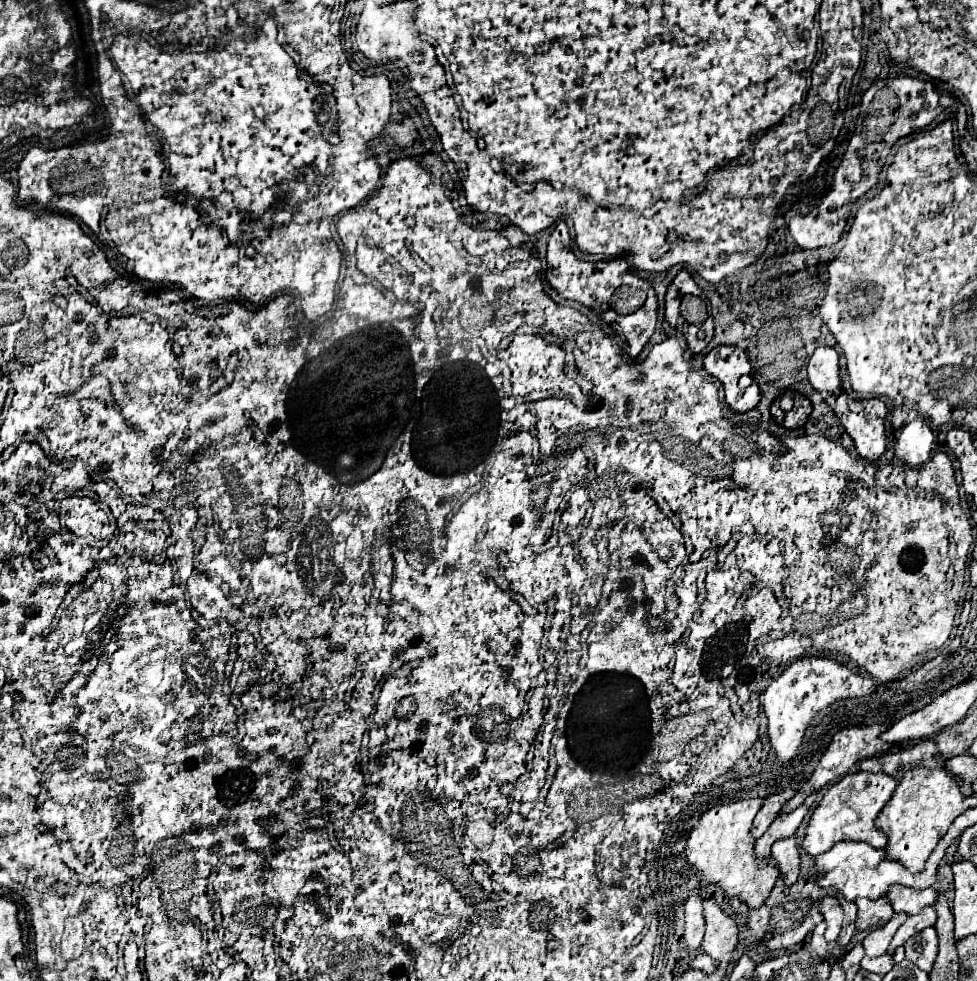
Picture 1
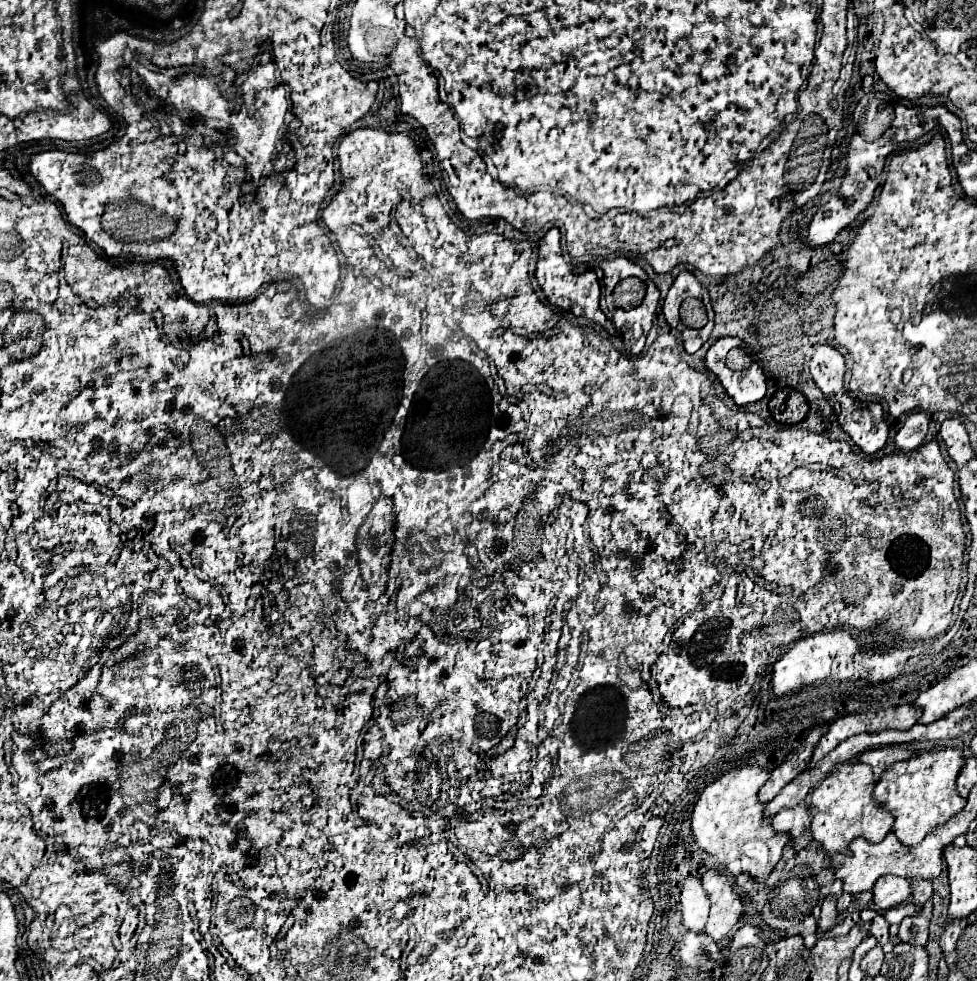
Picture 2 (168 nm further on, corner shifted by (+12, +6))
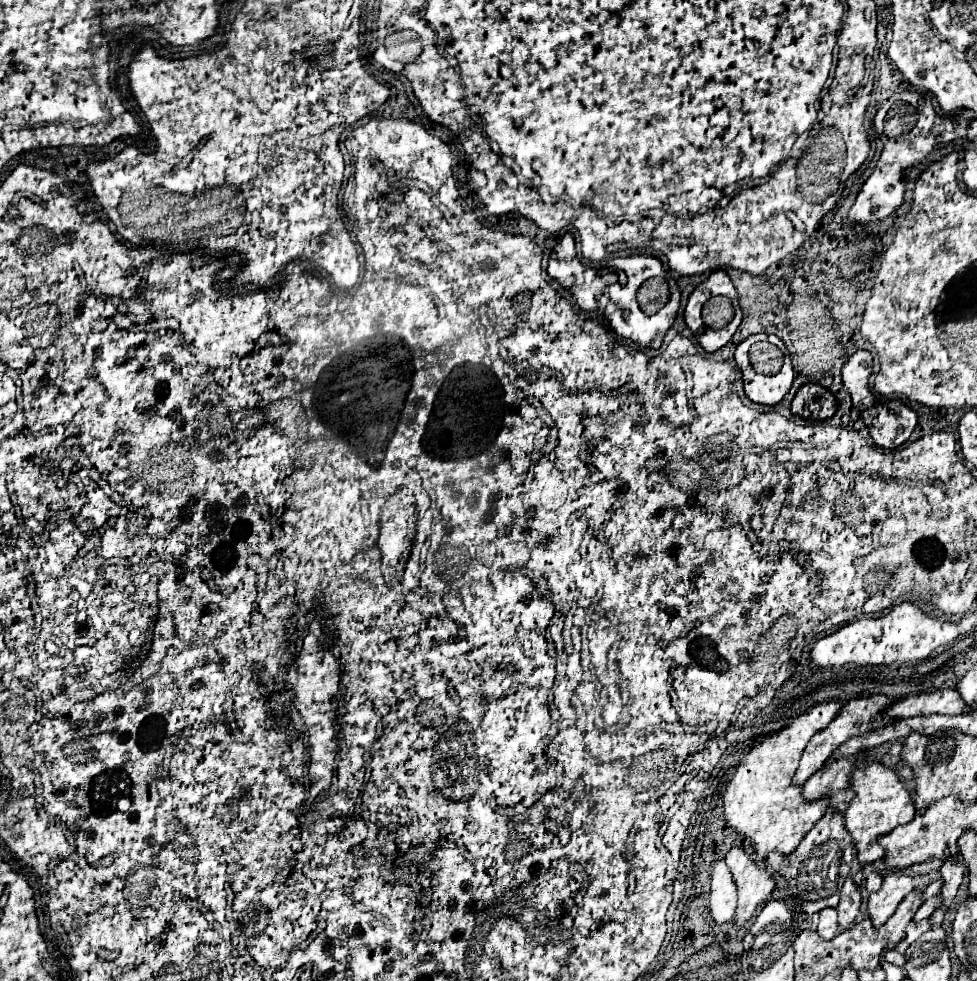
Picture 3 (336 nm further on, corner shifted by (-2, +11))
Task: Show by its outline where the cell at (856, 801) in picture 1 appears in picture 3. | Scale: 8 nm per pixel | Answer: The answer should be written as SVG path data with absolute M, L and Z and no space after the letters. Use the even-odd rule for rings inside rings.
M878 762L856 768L850 782L852 782L854 798L848 806L848 810L844 812L846 828L856 842L858 860L862 864L880 862L880 860L884 860L886 854L884 854L884 848L878 844L878 836L884 836L884 834L892 832L898 824L912 822L914 816L916 816L914 800L912 800L910 792L904 788L904 784L900 782L900 778L896 776L896 772L888 766L878 764Z

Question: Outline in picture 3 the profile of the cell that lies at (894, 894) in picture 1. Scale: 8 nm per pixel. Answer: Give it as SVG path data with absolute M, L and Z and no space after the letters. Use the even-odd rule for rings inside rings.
M892 872L884 876L884 884L878 892L868 894L868 918L872 920L874 928L880 928L886 924L886 920L896 912L898 904L908 896L914 888L912 876L904 872Z

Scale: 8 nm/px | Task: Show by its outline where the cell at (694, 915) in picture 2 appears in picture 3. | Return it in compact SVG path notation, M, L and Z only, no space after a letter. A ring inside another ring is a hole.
M718 860L714 864L714 872L710 880L712 880L712 918L718 924L730 922L736 914L734 912L736 910L736 884L724 860Z

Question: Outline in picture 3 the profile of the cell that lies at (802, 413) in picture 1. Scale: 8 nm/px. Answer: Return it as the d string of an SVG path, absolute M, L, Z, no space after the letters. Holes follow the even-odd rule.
M804 384L792 400L792 412L806 420L832 418L836 414L836 408L838 408L838 402L834 394L816 384Z

